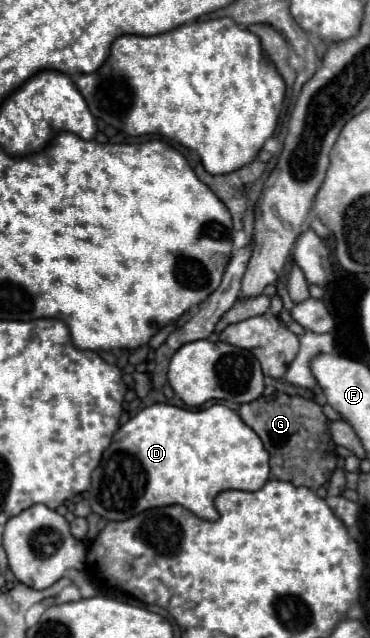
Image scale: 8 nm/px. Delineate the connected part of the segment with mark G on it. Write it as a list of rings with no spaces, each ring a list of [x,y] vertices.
[[[276,391],[268,397],[258,397],[252,403],[244,403],[238,413],[242,421],[250,429],[254,429],[254,433],[262,439],[266,451],[270,453],[272,459],[270,471],[274,479],[288,481],[294,485],[304,485],[314,491],[330,481],[336,469],[338,455],[336,455],[336,445],[330,437],[330,421],[318,403]]]

